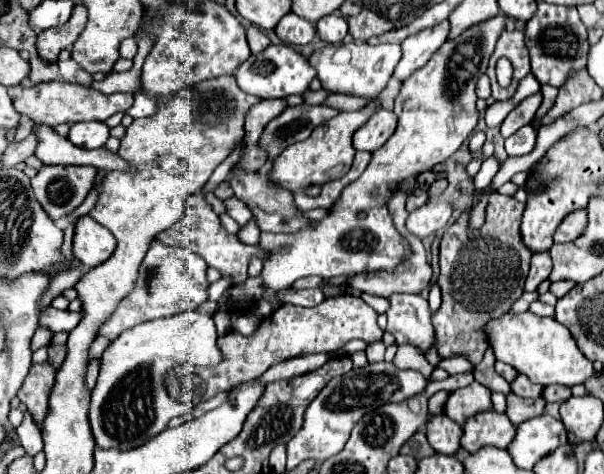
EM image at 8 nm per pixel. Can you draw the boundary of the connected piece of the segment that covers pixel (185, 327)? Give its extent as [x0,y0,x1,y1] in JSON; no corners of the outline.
[89,311,219,449]

